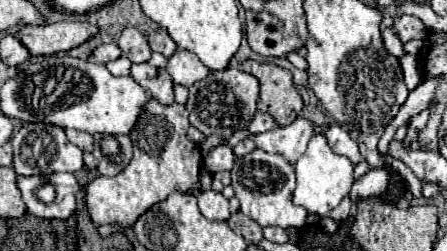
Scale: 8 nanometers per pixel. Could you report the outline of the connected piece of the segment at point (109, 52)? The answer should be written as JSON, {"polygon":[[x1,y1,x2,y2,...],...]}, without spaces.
{"polygon":[[109,43,109,45,101,45,101,47,97,47,95,53,93,53,93,59,99,61,99,63,109,63,109,61,119,59,121,55,123,55,121,49,119,49,115,43]]}

